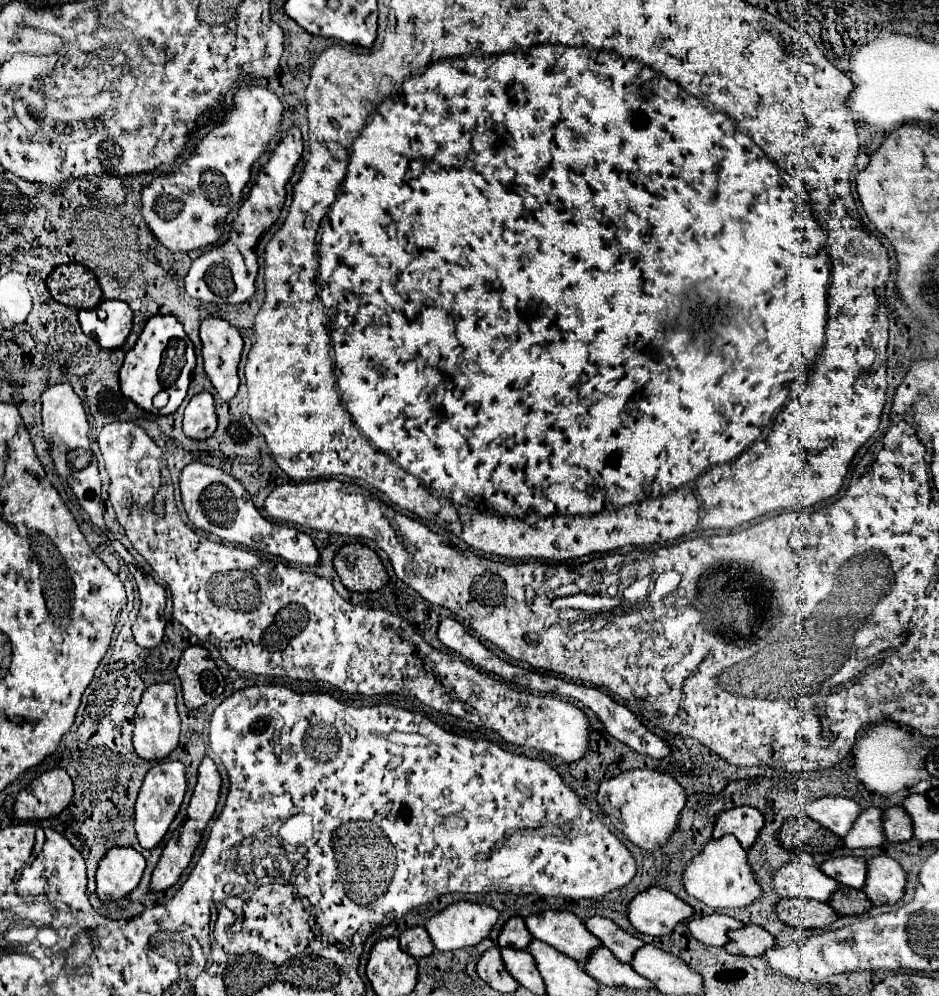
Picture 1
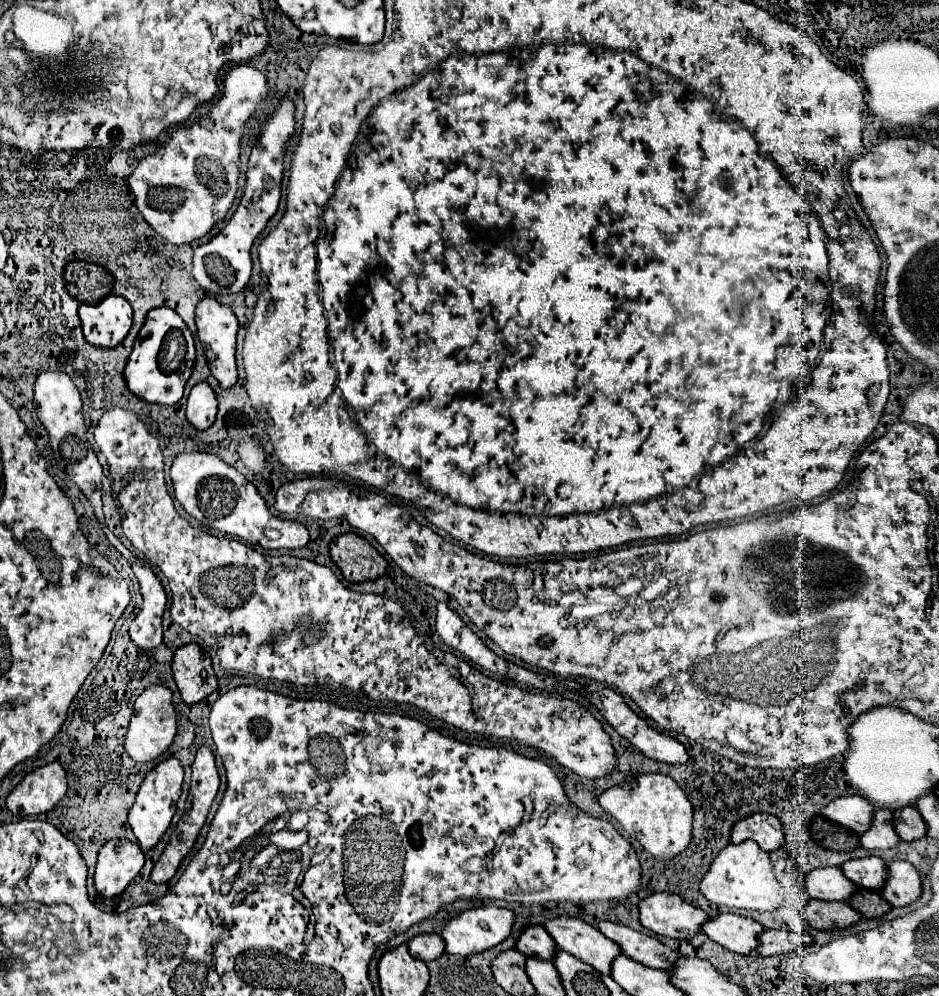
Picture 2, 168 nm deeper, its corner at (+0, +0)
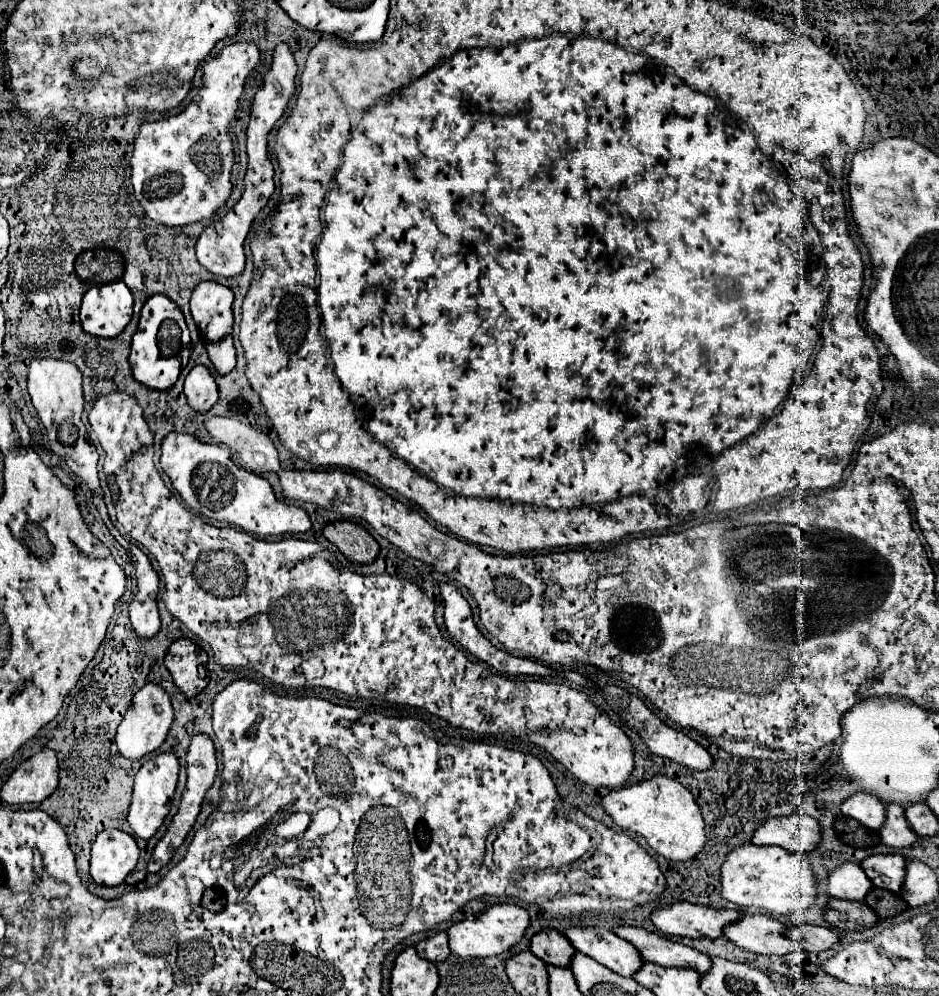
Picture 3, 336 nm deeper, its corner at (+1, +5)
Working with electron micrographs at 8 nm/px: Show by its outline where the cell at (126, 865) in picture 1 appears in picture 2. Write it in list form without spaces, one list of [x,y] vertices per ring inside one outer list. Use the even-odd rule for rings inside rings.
[[[108,840],[100,854],[94,874],[98,894],[112,898],[124,892],[124,888],[136,878],[144,866],[144,854],[138,844],[130,840]]]

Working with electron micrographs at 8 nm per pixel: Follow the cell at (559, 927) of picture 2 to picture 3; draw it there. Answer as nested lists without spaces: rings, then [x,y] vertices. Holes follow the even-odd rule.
[[[571,927],[563,933],[577,951],[589,955],[621,977],[633,977],[635,971],[639,971],[643,965],[641,953],[629,941],[617,937],[613,931],[601,927]]]

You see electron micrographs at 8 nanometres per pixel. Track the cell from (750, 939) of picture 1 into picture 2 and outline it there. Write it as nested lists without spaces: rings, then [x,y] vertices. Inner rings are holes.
[[[764,930],[760,934],[760,948],[756,948],[756,954],[760,954],[760,956],[786,954],[786,952],[800,948],[802,944],[808,946],[810,942],[812,942],[812,936],[808,936],[808,934],[800,936],[800,934],[786,932],[786,930]]]

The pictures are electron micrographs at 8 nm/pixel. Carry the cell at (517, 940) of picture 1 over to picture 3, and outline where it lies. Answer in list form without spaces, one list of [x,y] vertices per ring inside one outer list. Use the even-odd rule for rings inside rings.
[[[543,929],[531,941],[531,953],[535,953],[541,961],[555,967],[569,967],[575,955],[569,939],[553,929]]]

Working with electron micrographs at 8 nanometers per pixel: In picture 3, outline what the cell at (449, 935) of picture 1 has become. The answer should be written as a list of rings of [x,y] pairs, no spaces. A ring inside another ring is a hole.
[[[491,905],[479,915],[455,923],[449,933],[449,947],[459,957],[491,957],[509,951],[517,945],[529,927],[529,913],[517,905]]]

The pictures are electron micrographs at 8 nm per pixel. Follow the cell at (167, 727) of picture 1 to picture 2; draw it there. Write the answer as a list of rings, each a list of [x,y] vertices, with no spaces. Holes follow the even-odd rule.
[[[148,686],[134,704],[134,714],[130,720],[130,728],[126,732],[124,748],[136,762],[150,762],[162,756],[172,744],[176,734],[176,712],[172,704],[172,692],[166,686]]]

